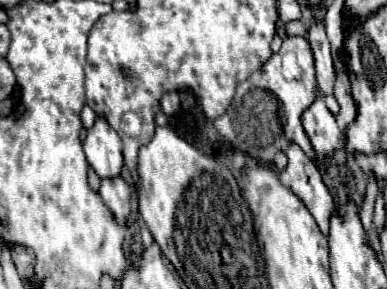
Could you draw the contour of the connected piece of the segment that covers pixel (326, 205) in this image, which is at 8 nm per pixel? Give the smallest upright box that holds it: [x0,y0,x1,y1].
[279,144,335,236]

